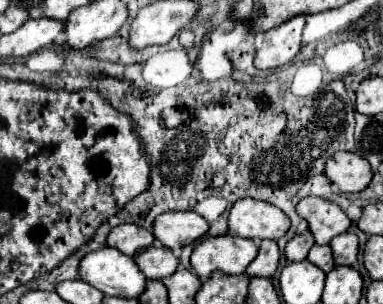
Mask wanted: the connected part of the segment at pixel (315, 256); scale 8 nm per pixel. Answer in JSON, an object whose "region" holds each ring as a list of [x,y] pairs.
{"region":[[[314,244],[310,248],[310,254],[308,254],[308,260],[316,266],[320,266],[324,272],[330,272],[334,268],[334,260],[332,260],[332,248],[330,246],[318,246]]]}

